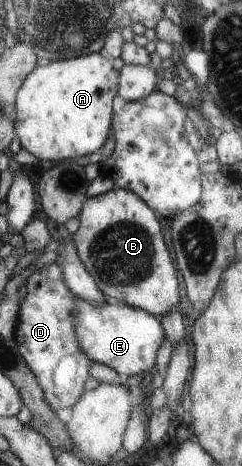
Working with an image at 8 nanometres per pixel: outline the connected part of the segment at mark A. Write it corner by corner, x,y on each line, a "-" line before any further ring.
101,52
37,67
18,96
18,137
24,148
38,159
51,162
98,153
111,132
111,106
120,79
121,72

